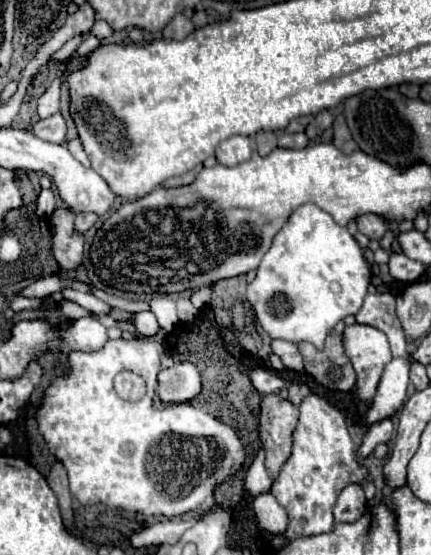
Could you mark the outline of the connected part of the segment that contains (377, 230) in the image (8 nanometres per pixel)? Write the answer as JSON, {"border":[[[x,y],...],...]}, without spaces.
{"border":[[[362,214],[356,218],[356,224],[358,224],[358,230],[370,240],[380,240],[386,232],[386,222],[378,214]]]}

